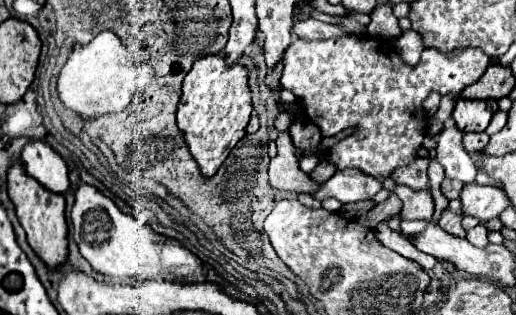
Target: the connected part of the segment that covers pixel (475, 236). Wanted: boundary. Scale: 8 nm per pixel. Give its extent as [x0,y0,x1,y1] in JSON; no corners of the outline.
[466,224,488,246]

